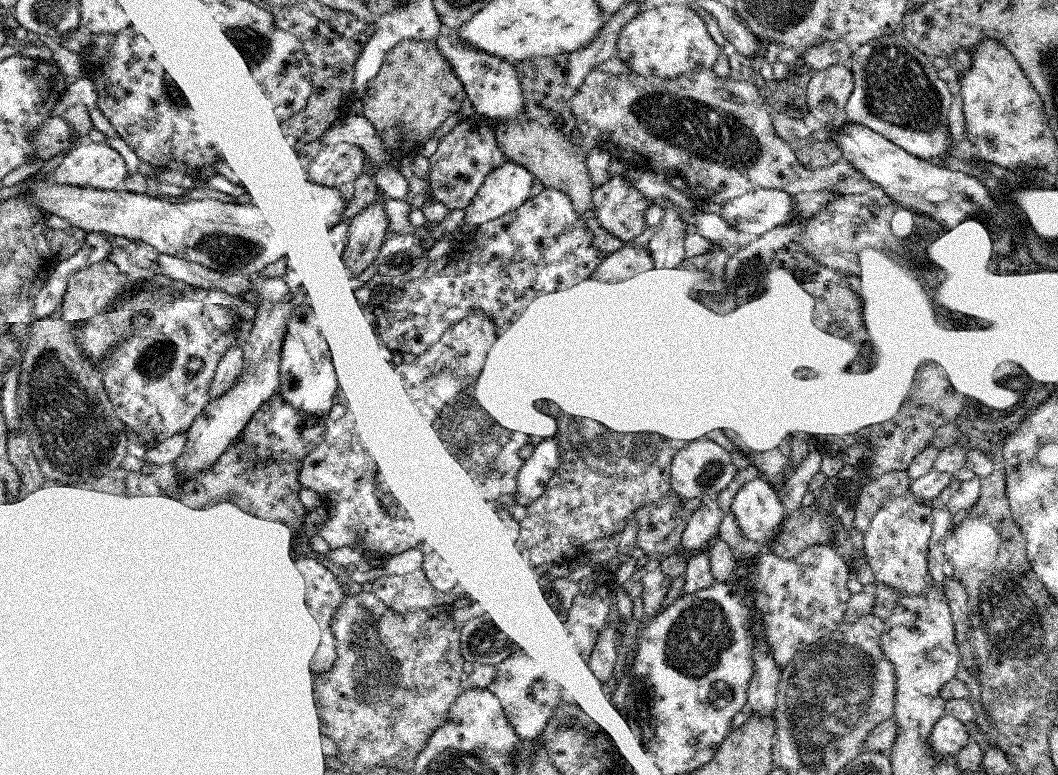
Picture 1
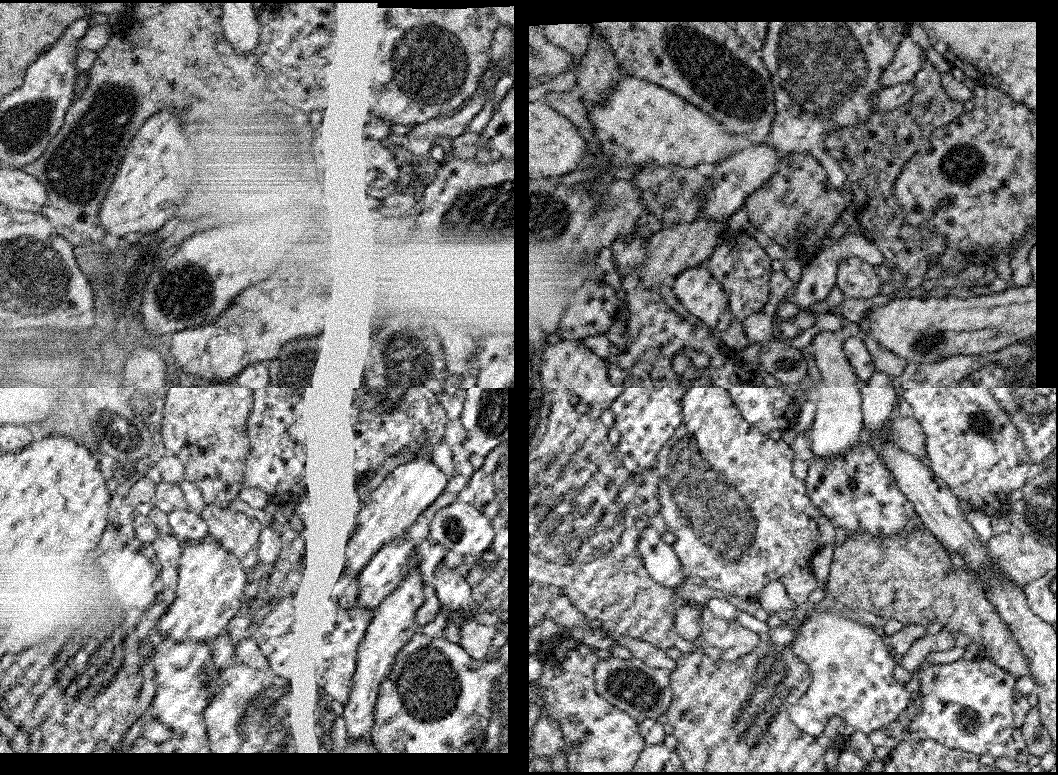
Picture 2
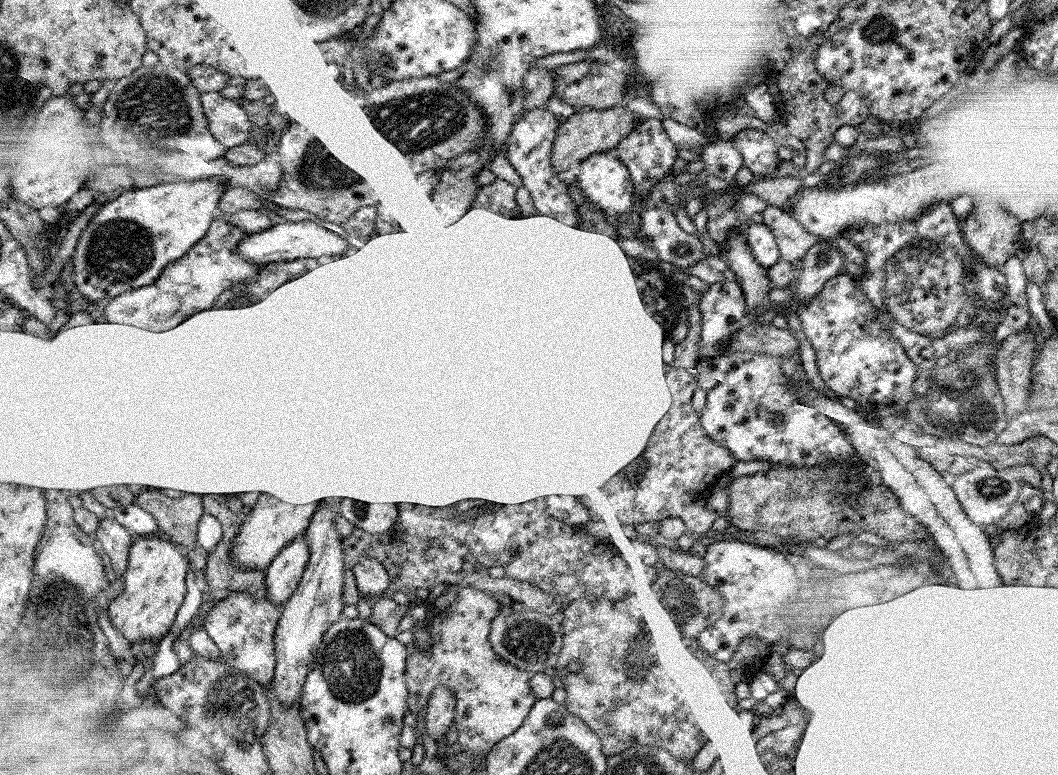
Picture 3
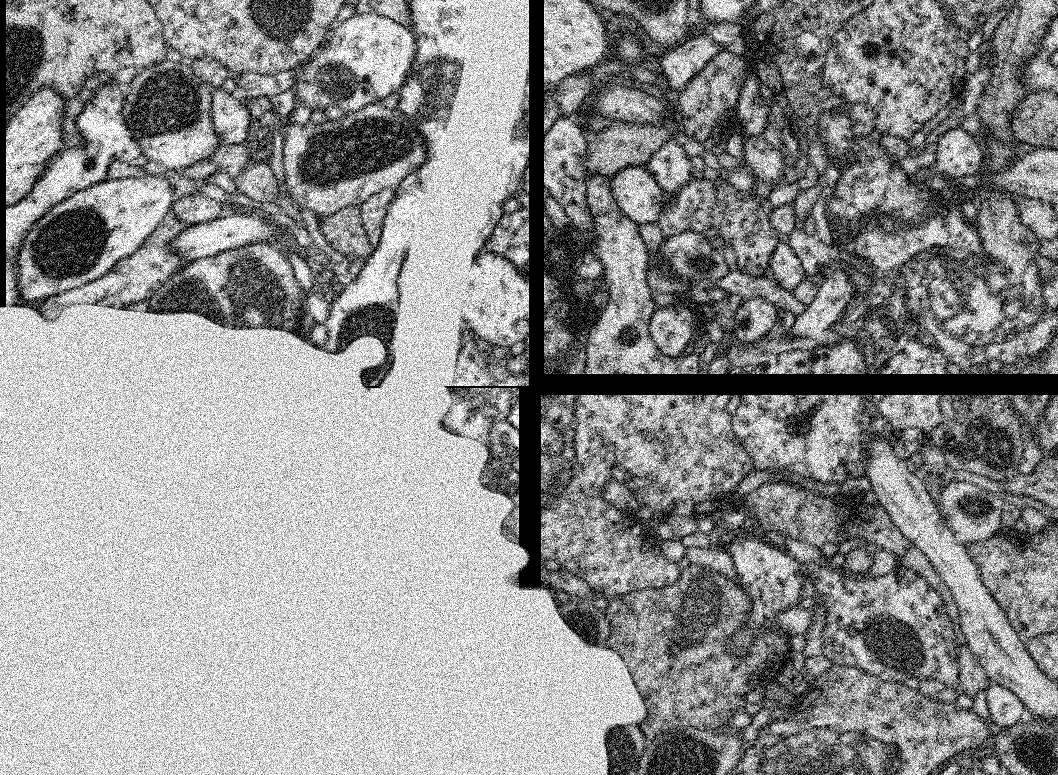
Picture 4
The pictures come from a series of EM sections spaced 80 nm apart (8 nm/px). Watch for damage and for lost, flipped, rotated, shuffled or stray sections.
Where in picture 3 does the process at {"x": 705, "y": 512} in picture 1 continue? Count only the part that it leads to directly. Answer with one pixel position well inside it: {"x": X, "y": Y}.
{"x": 372, "y": 579}

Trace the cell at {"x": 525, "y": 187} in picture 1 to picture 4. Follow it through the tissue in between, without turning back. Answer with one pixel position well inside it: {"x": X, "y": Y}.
{"x": 636, "y": 191}

